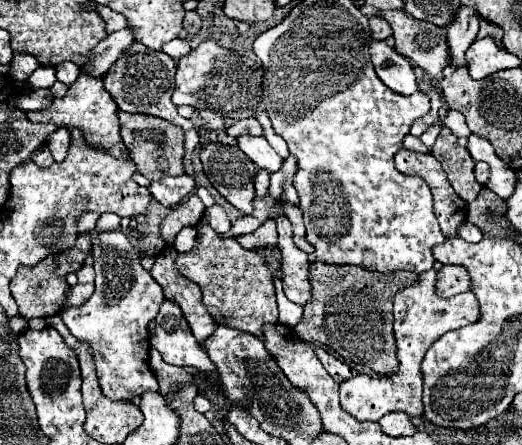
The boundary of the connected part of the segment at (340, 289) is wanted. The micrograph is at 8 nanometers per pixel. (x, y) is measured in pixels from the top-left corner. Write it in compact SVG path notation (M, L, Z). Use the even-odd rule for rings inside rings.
M311 262L309 264L309 282L311 282L311 300L305 304L303 320L295 326L295 332L301 340L317 342L333 352L337 352L343 360L365 364L373 372L385 376L399 368L397 362L397 346L393 336L393 296L401 288L407 288L415 284L417 274L415 272L375 272L365 270L359 266L335 266L335 264L323 264L323 262Z

